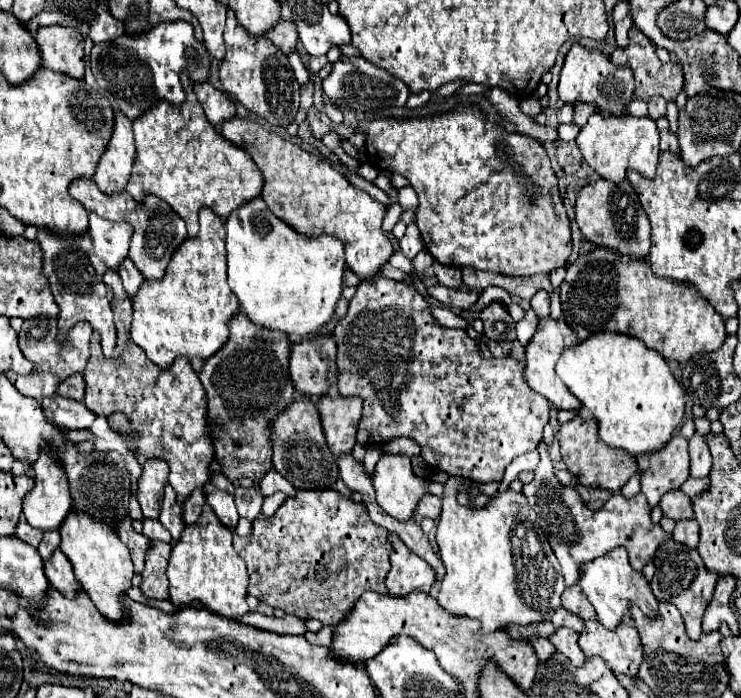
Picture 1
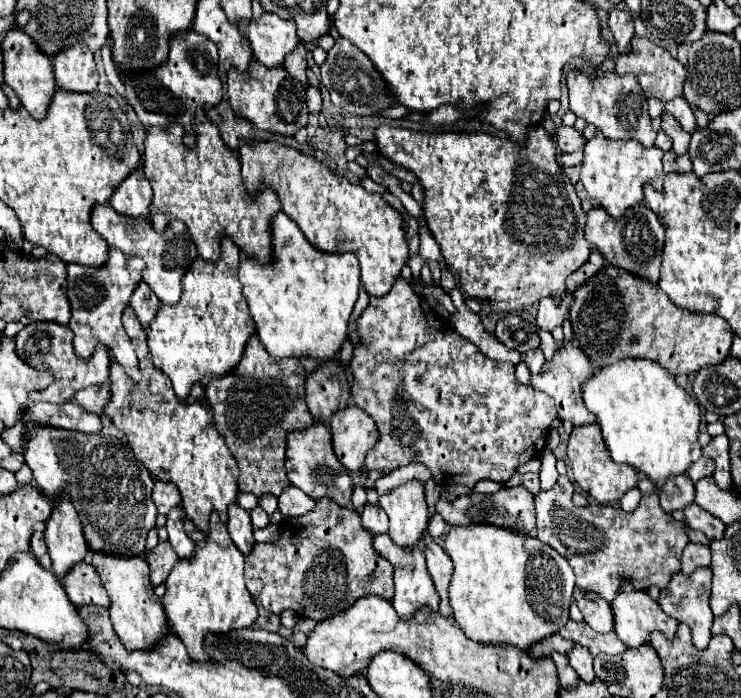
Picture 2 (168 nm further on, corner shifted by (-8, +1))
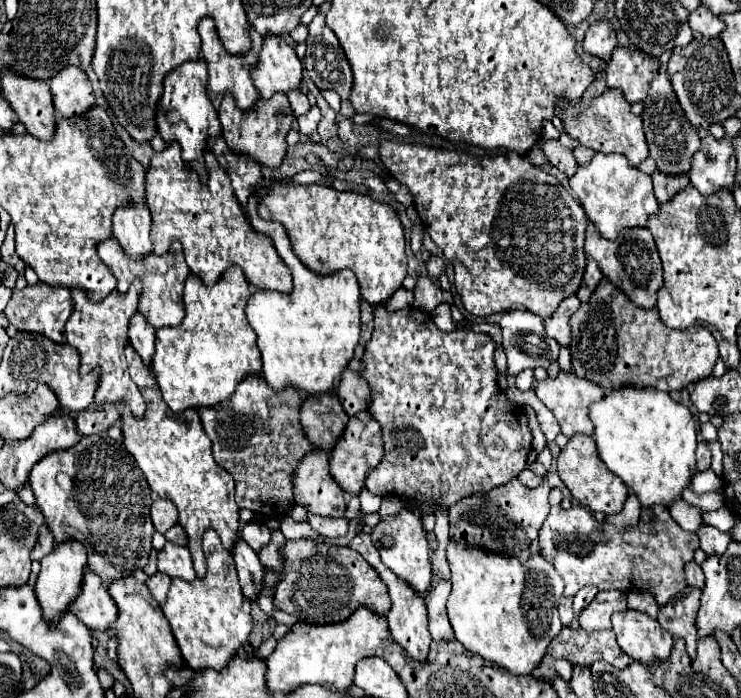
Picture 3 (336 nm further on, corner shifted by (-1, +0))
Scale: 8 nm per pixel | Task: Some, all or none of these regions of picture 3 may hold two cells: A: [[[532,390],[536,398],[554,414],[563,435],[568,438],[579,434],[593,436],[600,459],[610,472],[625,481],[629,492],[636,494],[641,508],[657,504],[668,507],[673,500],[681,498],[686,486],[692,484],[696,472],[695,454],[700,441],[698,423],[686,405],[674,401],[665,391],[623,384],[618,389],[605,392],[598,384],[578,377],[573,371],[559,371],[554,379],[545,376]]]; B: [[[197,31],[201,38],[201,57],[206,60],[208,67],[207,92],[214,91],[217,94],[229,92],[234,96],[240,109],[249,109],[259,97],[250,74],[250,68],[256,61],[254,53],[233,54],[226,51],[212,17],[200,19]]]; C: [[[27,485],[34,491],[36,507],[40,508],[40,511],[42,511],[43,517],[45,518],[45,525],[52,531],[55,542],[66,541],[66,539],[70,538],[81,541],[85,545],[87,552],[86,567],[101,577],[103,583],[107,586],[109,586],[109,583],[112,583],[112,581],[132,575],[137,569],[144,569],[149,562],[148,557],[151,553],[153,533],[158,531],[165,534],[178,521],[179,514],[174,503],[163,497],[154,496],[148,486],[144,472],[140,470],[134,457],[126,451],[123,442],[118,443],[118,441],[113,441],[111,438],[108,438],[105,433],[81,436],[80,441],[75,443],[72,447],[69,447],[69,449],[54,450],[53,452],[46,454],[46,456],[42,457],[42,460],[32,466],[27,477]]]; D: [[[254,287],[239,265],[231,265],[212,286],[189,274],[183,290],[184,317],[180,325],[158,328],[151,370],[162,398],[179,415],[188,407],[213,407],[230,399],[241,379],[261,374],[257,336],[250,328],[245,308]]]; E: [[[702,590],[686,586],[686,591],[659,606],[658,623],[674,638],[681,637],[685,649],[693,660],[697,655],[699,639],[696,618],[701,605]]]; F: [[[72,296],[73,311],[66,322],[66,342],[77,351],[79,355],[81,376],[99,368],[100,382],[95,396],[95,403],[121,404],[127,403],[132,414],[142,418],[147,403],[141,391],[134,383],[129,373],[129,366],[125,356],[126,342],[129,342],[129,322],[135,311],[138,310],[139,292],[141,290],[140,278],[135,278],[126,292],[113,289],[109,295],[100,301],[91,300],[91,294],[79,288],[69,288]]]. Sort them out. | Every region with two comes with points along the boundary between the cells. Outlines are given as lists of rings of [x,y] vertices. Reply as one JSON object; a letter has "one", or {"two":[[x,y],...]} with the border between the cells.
{"A":{"two":[[605,392],[599,399],[594,400],[588,406],[588,415],[593,426],[593,435]]},"B":"one","C":{"two":[[154,496],[149,509],[149,517],[155,530]]},"D":"one","E":"one","F":"one"}

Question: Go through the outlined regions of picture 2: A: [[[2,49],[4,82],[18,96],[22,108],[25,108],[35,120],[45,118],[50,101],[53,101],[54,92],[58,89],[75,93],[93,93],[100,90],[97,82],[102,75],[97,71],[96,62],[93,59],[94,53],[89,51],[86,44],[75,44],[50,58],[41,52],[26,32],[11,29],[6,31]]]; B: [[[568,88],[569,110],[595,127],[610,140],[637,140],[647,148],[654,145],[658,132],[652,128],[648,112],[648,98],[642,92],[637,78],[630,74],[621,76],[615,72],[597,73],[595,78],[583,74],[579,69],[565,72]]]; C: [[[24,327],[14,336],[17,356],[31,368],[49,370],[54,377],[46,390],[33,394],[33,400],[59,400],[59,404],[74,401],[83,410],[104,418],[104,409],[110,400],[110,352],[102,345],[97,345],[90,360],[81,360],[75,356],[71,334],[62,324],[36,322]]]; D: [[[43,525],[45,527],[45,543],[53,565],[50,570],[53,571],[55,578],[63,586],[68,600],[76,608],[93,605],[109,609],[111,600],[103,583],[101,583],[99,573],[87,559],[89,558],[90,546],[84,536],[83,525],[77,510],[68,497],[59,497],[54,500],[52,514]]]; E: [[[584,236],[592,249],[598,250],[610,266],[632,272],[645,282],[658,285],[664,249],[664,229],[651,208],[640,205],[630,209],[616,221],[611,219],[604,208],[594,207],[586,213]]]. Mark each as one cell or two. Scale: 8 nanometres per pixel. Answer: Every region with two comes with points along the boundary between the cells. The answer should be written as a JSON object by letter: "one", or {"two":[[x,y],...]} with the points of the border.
{"A":{"two":[[51,58],[54,80],[58,88]]},"B":"one","C":{"two":[[109,385],[91,385],[81,388],[72,397],[72,400]]},"D":{"two":[[87,559],[79,561],[64,576],[62,585]]},"E":"one"}

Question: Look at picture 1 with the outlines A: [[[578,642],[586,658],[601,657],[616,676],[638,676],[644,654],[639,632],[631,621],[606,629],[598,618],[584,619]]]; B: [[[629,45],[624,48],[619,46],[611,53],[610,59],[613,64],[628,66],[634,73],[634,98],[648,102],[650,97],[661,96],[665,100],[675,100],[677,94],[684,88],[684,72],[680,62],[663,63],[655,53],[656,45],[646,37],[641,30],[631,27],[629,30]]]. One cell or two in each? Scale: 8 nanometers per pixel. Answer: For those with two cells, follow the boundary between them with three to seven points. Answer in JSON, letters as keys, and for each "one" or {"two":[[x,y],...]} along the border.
{"A":"one","B":"one"}

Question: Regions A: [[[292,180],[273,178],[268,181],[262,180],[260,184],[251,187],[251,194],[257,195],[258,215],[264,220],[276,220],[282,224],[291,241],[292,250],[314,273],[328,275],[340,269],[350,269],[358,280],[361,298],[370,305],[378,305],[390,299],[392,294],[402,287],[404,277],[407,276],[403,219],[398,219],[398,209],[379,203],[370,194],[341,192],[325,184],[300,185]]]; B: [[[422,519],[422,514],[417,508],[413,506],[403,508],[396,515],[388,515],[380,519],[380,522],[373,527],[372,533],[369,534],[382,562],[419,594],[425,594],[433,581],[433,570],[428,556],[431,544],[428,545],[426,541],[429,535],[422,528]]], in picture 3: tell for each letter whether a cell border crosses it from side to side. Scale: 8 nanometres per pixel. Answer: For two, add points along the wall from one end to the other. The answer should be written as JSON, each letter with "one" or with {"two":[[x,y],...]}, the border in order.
{"A":"one","B":"one"}

